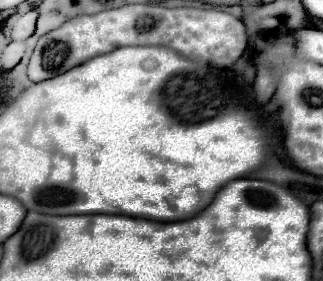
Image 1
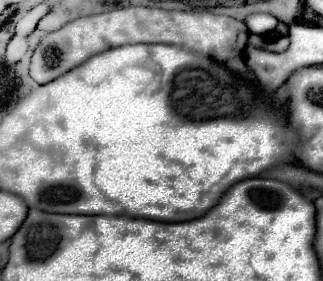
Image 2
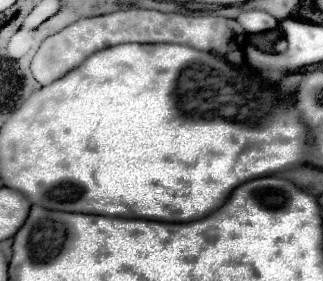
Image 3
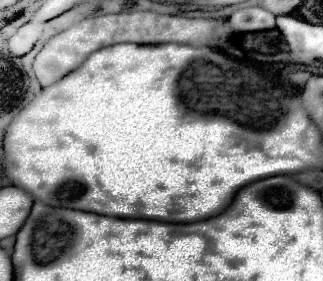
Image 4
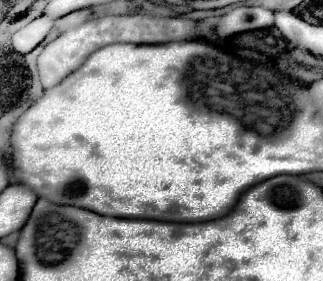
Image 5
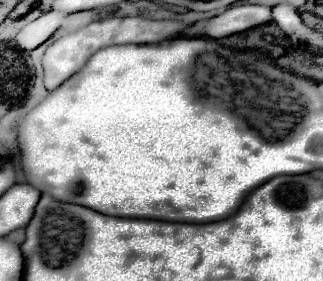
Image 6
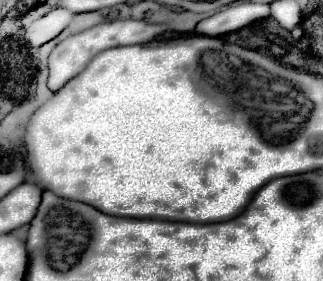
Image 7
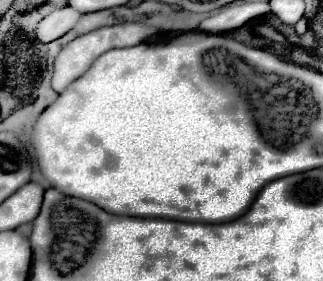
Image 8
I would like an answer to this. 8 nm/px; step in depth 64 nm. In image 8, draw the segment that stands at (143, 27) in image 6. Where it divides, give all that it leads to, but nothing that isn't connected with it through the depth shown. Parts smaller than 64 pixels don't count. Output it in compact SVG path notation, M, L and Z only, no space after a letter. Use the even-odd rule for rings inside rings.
M122 22L122 24L114 24L114 26L104 26L104 28L96 28L88 34L82 34L78 38L74 38L72 42L68 42L60 54L54 58L54 74L52 74L52 88L56 92L64 92L68 88L68 84L72 84L76 78L80 78L90 64L104 52L112 50L112 48L126 48L126 46L136 46L144 40L148 40L148 36L156 34L156 30L152 26L146 26L142 22Z

